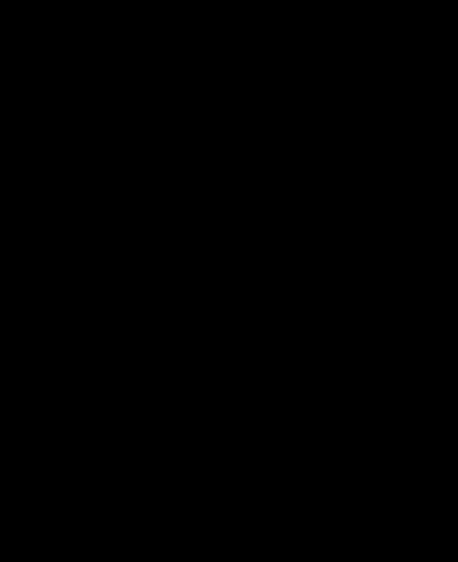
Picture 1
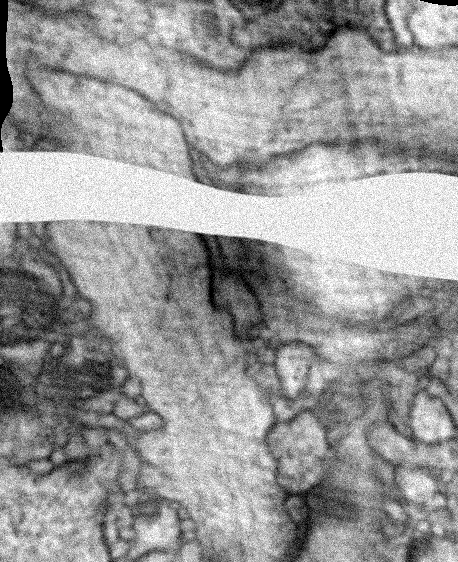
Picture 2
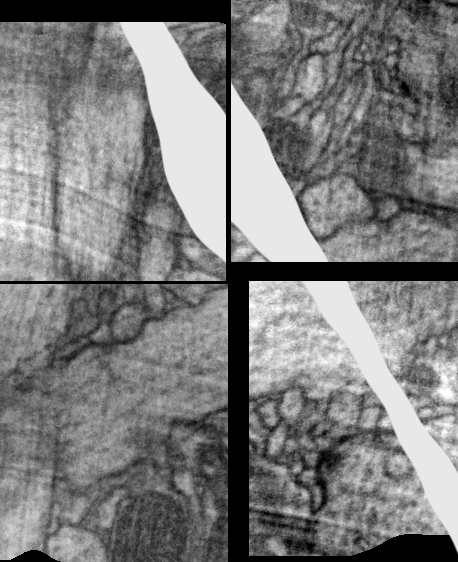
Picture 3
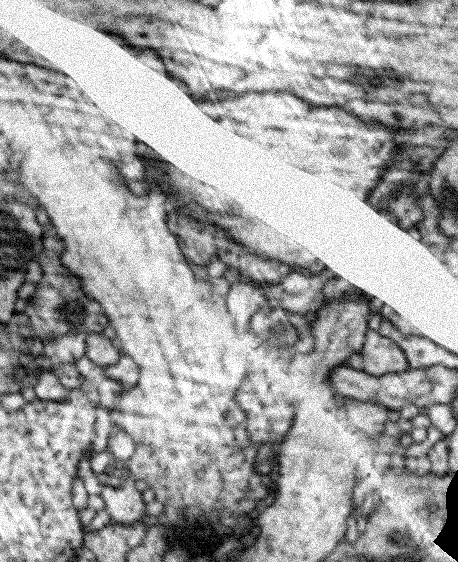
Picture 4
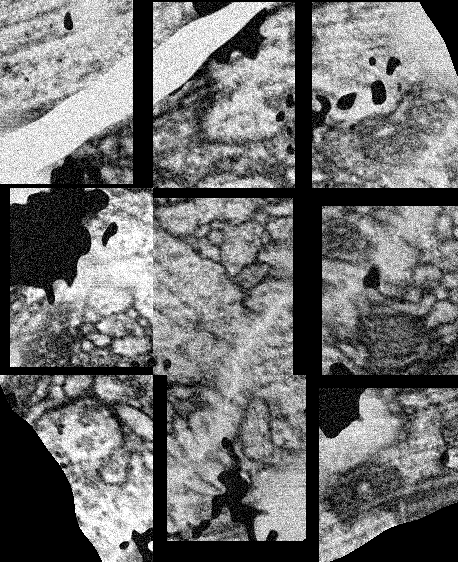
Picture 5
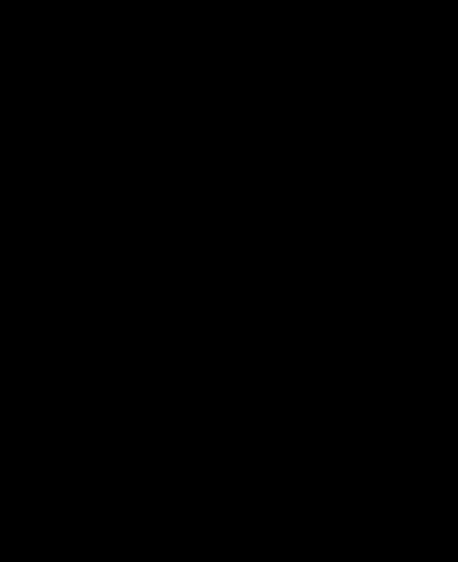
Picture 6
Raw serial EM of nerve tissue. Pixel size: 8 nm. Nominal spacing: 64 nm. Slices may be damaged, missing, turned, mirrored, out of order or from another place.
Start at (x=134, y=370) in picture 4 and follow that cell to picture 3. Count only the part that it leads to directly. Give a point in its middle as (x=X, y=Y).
(x=290, y=406)

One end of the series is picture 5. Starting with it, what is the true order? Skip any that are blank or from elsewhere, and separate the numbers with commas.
5, 3, 2, 4

